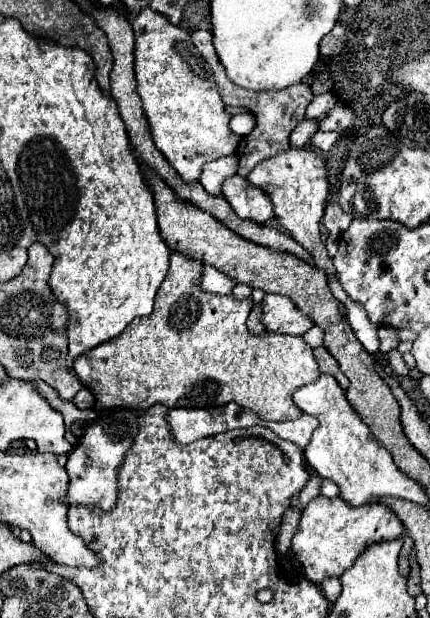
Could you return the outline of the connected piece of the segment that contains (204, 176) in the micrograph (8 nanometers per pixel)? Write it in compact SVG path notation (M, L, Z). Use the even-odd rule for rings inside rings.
M236 155L216 159L216 161L208 163L208 165L204 165L204 171L200 173L200 183L204 185L204 189L210 195L220 195L222 193L220 187L224 183L224 179L236 173L236 165L238 165L238 157Z

